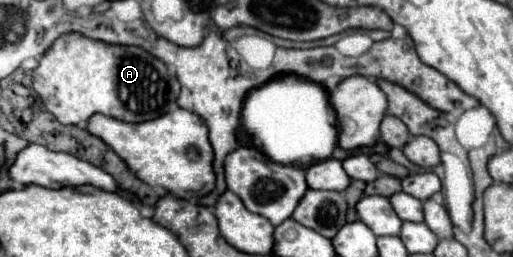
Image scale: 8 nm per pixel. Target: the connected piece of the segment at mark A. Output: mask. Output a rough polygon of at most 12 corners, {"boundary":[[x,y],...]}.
{"boundary":[[54,40],[32,86],[60,124],[144,122],[180,82],[144,48]]}

